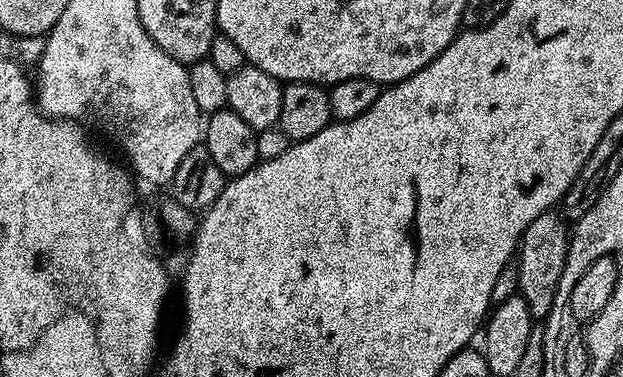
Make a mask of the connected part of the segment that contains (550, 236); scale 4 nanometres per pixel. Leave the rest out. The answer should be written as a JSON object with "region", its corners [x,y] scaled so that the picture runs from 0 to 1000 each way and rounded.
{"region":[[[883,557],[865,568],[865,578],[859,578],[852,599],[846,599],[846,610],[836,623],[833,676],[827,690],[833,780],[846,801],[846,822],[857,844],[880,838],[884,812],[897,793],[894,761],[897,737],[904,737],[910,663],[917,645],[915,597],[899,570],[894,576],[891,565],[892,560]]]}

